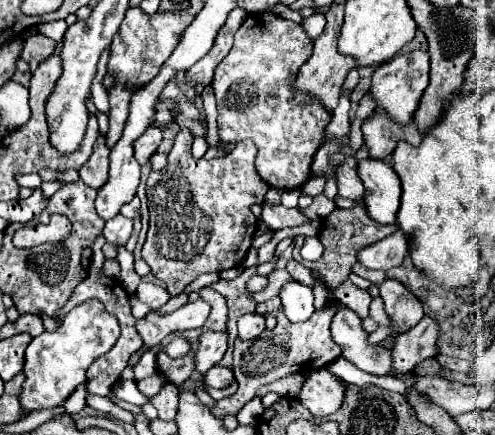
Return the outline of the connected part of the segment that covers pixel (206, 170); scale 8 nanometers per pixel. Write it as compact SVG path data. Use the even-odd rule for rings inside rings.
M181 128L175 136L175 144L167 154L167 166L159 172L151 172L147 178L147 206L149 206L149 232L147 242L143 246L143 260L149 264L153 276L161 280L171 296L183 292L187 284L191 284L199 274L205 272L221 272L233 266L241 266L251 240L257 232L257 218L251 214L249 206L261 204L269 186L259 178L253 162L257 156L257 148L251 140L243 140L237 144L235 152L225 158L205 160L191 156L193 134L189 128Z

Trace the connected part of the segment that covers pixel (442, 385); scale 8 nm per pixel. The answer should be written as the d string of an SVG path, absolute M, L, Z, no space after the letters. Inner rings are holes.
M413 374L413 382L419 392L433 398L435 404L445 408L445 412L451 416L459 416L469 410L475 410L475 400L477 400L475 386L447 382L439 376L417 376L417 374Z

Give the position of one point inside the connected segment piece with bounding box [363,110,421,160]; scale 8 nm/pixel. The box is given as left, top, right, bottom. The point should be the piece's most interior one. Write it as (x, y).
(381, 137)

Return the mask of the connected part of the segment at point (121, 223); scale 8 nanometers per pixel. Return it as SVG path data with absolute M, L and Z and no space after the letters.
M115 216L111 218L105 228L103 228L103 238L105 242L109 244L115 244L115 246L125 246L129 236L131 236L131 230L133 230L133 222L125 216Z

